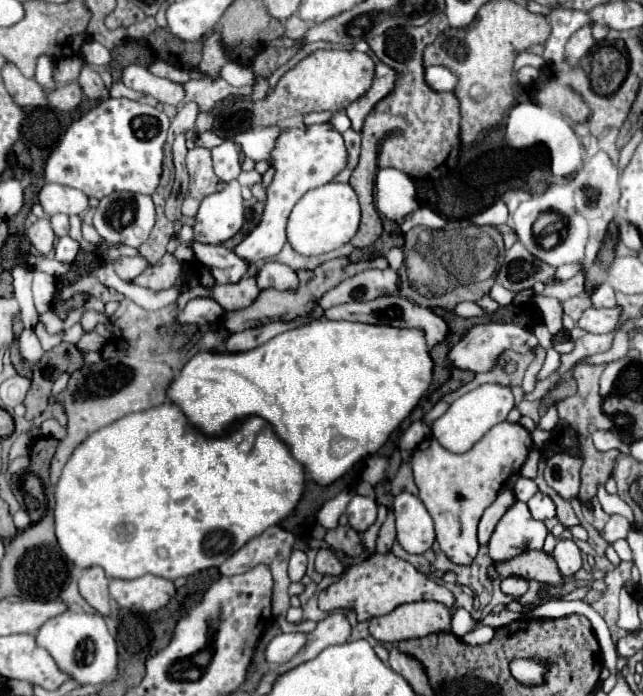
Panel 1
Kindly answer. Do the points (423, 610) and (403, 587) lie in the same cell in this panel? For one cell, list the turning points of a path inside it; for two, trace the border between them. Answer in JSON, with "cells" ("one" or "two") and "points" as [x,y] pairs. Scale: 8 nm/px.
{"cells":"two","points":[[377,617],[390,613],[398,605],[425,600],[438,601],[438,603],[443,603],[446,607],[452,609]]}

